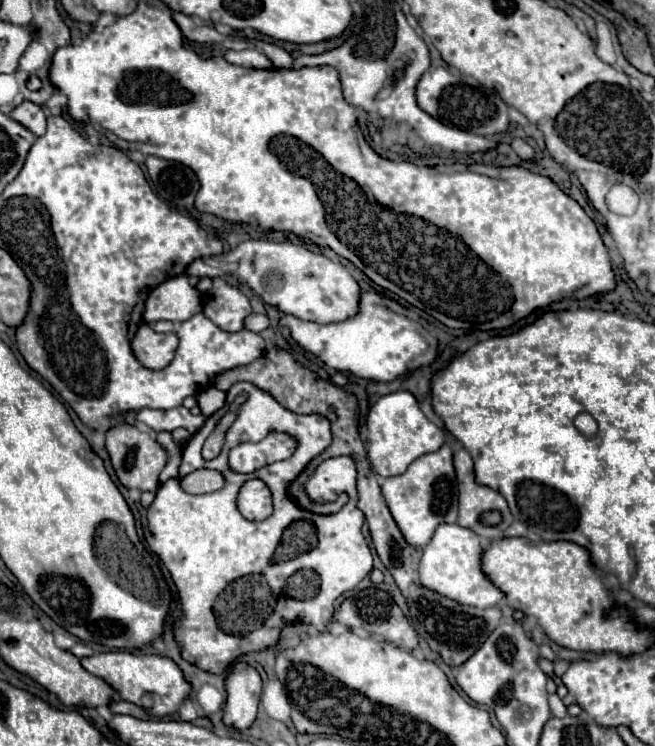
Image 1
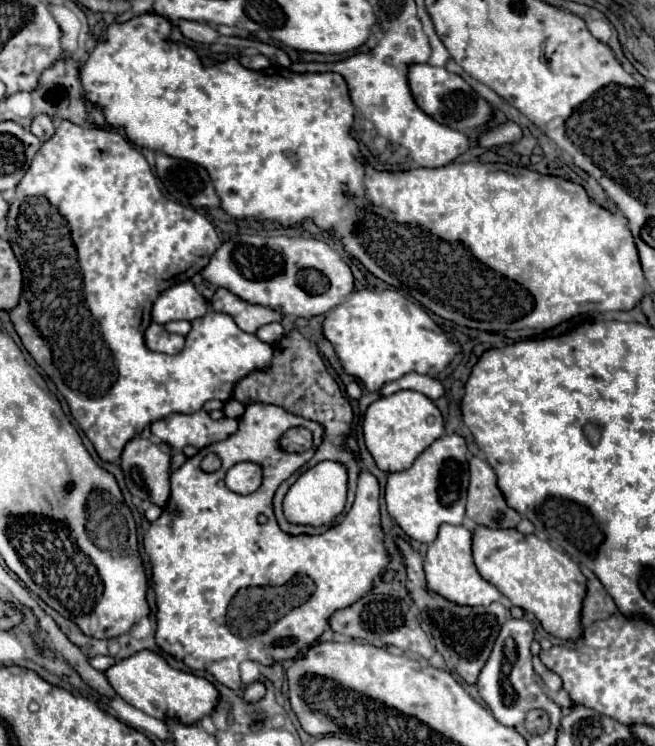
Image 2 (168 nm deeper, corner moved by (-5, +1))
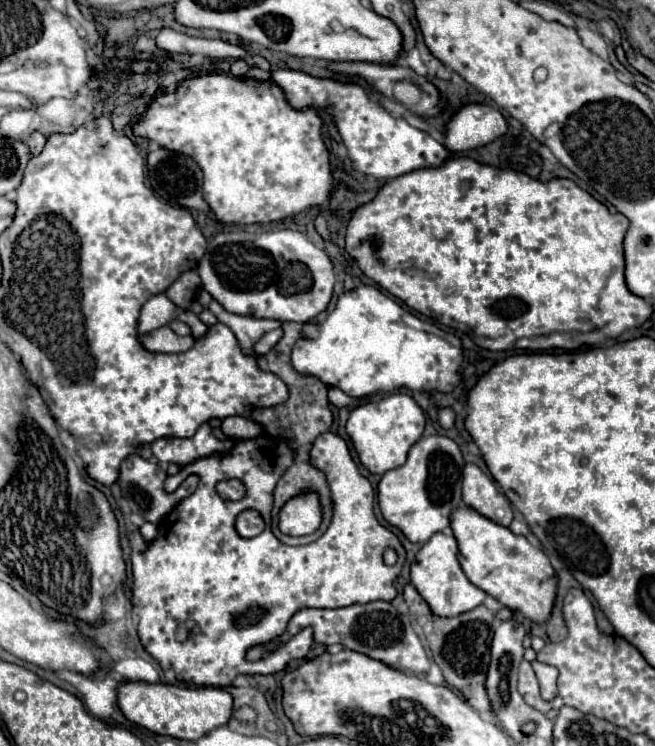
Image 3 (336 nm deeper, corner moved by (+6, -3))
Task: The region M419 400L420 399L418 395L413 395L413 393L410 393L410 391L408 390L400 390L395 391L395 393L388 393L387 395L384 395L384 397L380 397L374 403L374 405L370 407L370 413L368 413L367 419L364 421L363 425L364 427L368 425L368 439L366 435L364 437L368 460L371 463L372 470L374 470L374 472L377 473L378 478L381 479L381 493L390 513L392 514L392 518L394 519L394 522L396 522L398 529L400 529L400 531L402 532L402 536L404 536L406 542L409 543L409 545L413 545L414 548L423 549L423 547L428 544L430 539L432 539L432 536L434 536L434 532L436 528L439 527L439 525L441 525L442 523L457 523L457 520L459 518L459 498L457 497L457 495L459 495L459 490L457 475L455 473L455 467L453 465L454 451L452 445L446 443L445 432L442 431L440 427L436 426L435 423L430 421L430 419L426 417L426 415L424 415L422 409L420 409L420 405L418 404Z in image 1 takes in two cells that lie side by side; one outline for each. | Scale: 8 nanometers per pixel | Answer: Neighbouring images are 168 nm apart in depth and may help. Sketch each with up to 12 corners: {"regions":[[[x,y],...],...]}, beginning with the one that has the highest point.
{"regions":[[[418,395],[380,397],[363,424],[378,478],[438,451],[445,432]],[[453,448],[380,481],[409,545],[459,518]]]}

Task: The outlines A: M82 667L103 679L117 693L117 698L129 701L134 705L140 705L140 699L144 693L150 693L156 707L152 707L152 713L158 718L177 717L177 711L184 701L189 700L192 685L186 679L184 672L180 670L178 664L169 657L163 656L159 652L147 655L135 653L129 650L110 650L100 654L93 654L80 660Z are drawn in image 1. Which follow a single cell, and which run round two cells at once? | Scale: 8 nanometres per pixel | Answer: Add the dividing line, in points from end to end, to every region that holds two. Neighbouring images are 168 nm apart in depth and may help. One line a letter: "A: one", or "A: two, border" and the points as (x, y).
A: one

